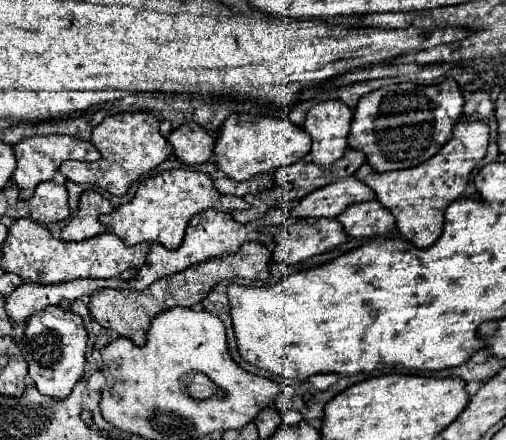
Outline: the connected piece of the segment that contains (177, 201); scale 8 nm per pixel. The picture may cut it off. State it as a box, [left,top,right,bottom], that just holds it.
[100,168,248,248]

